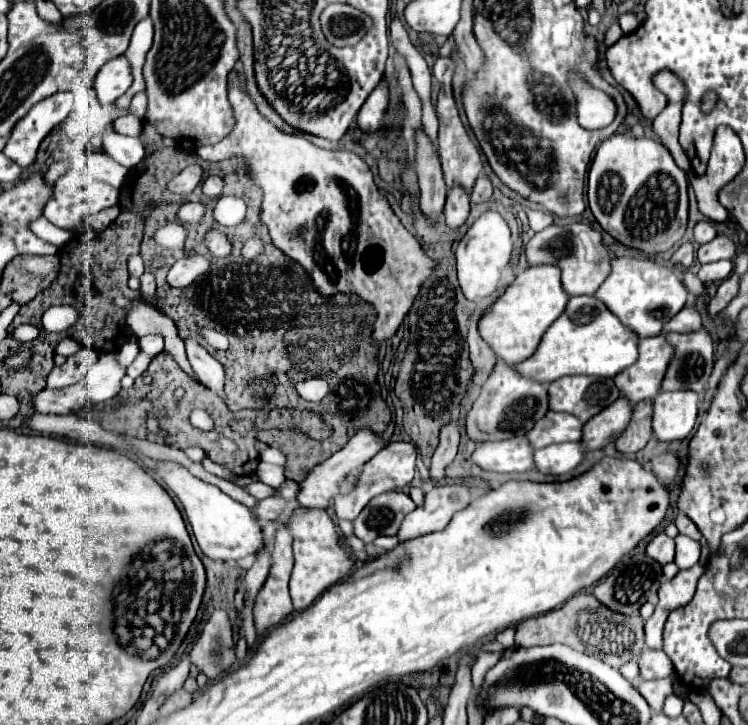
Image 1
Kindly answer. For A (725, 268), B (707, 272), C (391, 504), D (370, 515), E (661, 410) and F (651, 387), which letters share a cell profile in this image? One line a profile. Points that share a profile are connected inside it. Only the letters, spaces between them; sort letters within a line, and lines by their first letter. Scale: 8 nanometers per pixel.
A B
C D
E
F

